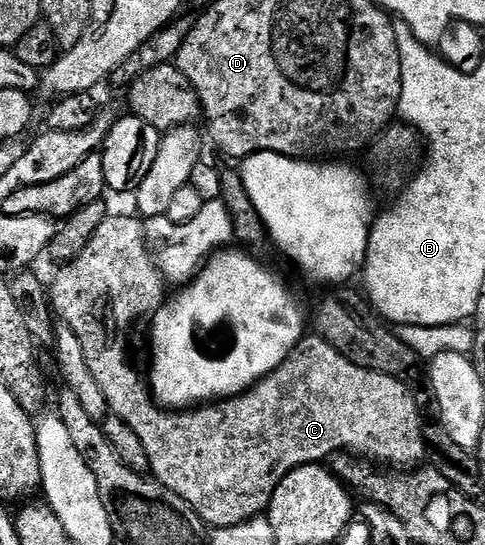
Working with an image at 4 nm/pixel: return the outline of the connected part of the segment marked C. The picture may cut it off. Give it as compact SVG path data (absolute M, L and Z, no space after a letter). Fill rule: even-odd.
M116 215L106 217L103 223L99 223L99 231L95 231L95 235L91 235L91 243L87 243L87 247L83 247L83 251L79 251L77 258L71 262L62 264L60 268L58 268L61 270L58 271L57 278L54 279L53 285L51 281L51 309L63 324L71 327L71 331L75 331L75 335L79 335L79 343L83 343L83 347L85 348L83 356L87 359L87 367L90 368L91 375L94 376L95 381L99 383L99 388L103 390L103 399L107 399L109 413L112 414L112 416L123 419L123 423L127 423L127 427L131 427L131 431L135 431L135 435L139 435L139 440L142 441L143 448L147 450L147 459L149 460L149 468L152 476L165 484L171 491L175 491L175 495L182 497L182 499L201 516L206 526L222 529L223 527L231 527L244 521L250 521L253 517L262 516L262 514L268 510L275 487L279 487L281 480L283 480L292 469L298 469L300 465L324 462L332 453L348 451L374 463L384 463L389 467L417 467L426 460L425 431L423 428L423 420L421 421L422 410L419 408L416 396L411 392L410 386L405 385L391 375L383 375L379 371L371 371L370 369L364 369L355 363L351 363L351 359L347 359L339 351L335 351L335 347L331 347L331 343L327 343L323 338L316 335L302 336L301 340L297 343L297 348L289 354L287 362L289 381L287 378L281 377L282 375L270 375L258 381L253 388L246 389L245 392L238 393L235 397L221 399L216 403L205 403L200 407L190 407L180 411L166 409L158 405L157 402L153 400L152 394L147 390L147 385L143 380L142 374L140 377L140 375L133 370L132 363L129 362L129 332L132 331L133 324L135 324L140 317L146 316L145 318L148 318L150 314L165 304L167 300L167 292L165 293L167 281L161 272L158 271L153 262L152 255L149 252L149 248L145 244L144 224L142 224L136 216L133 217L116 217Z

